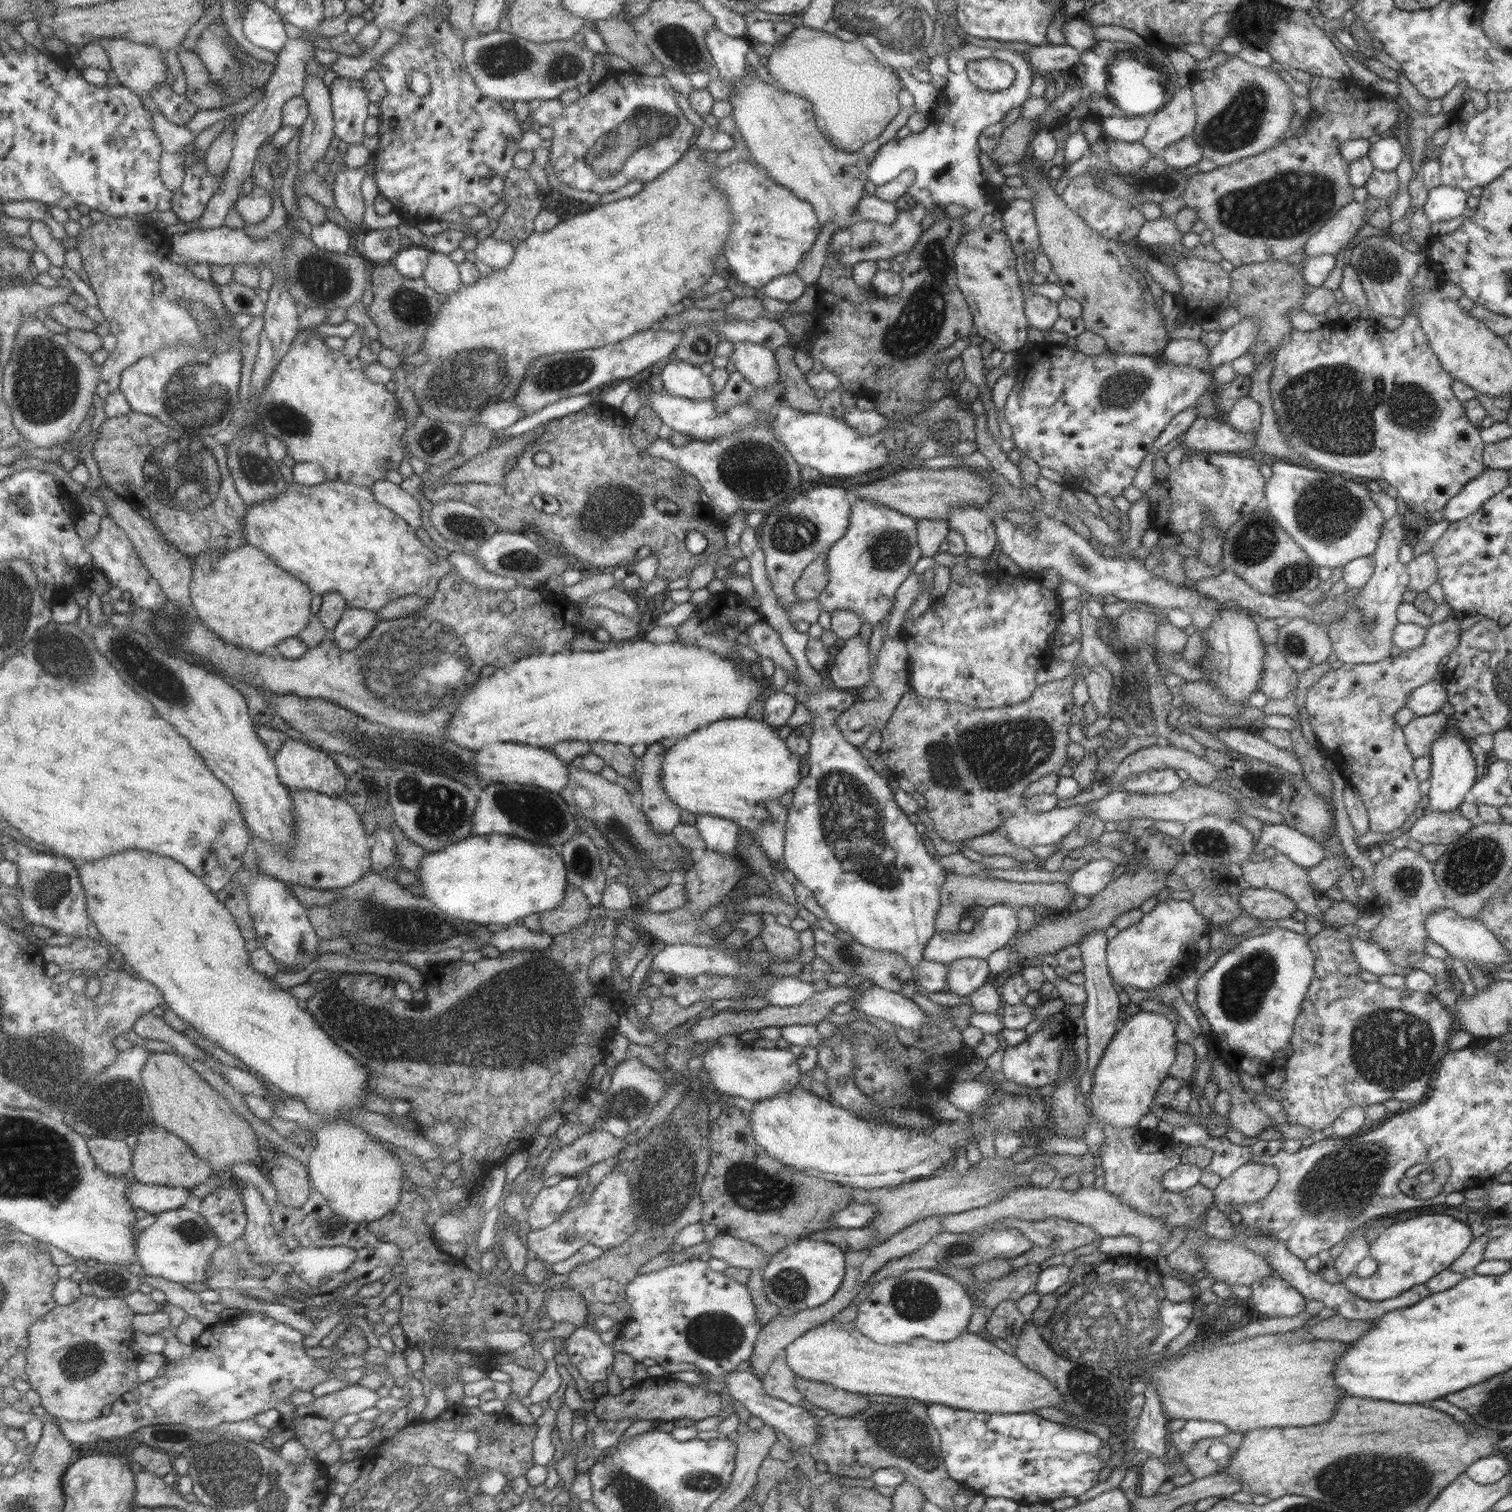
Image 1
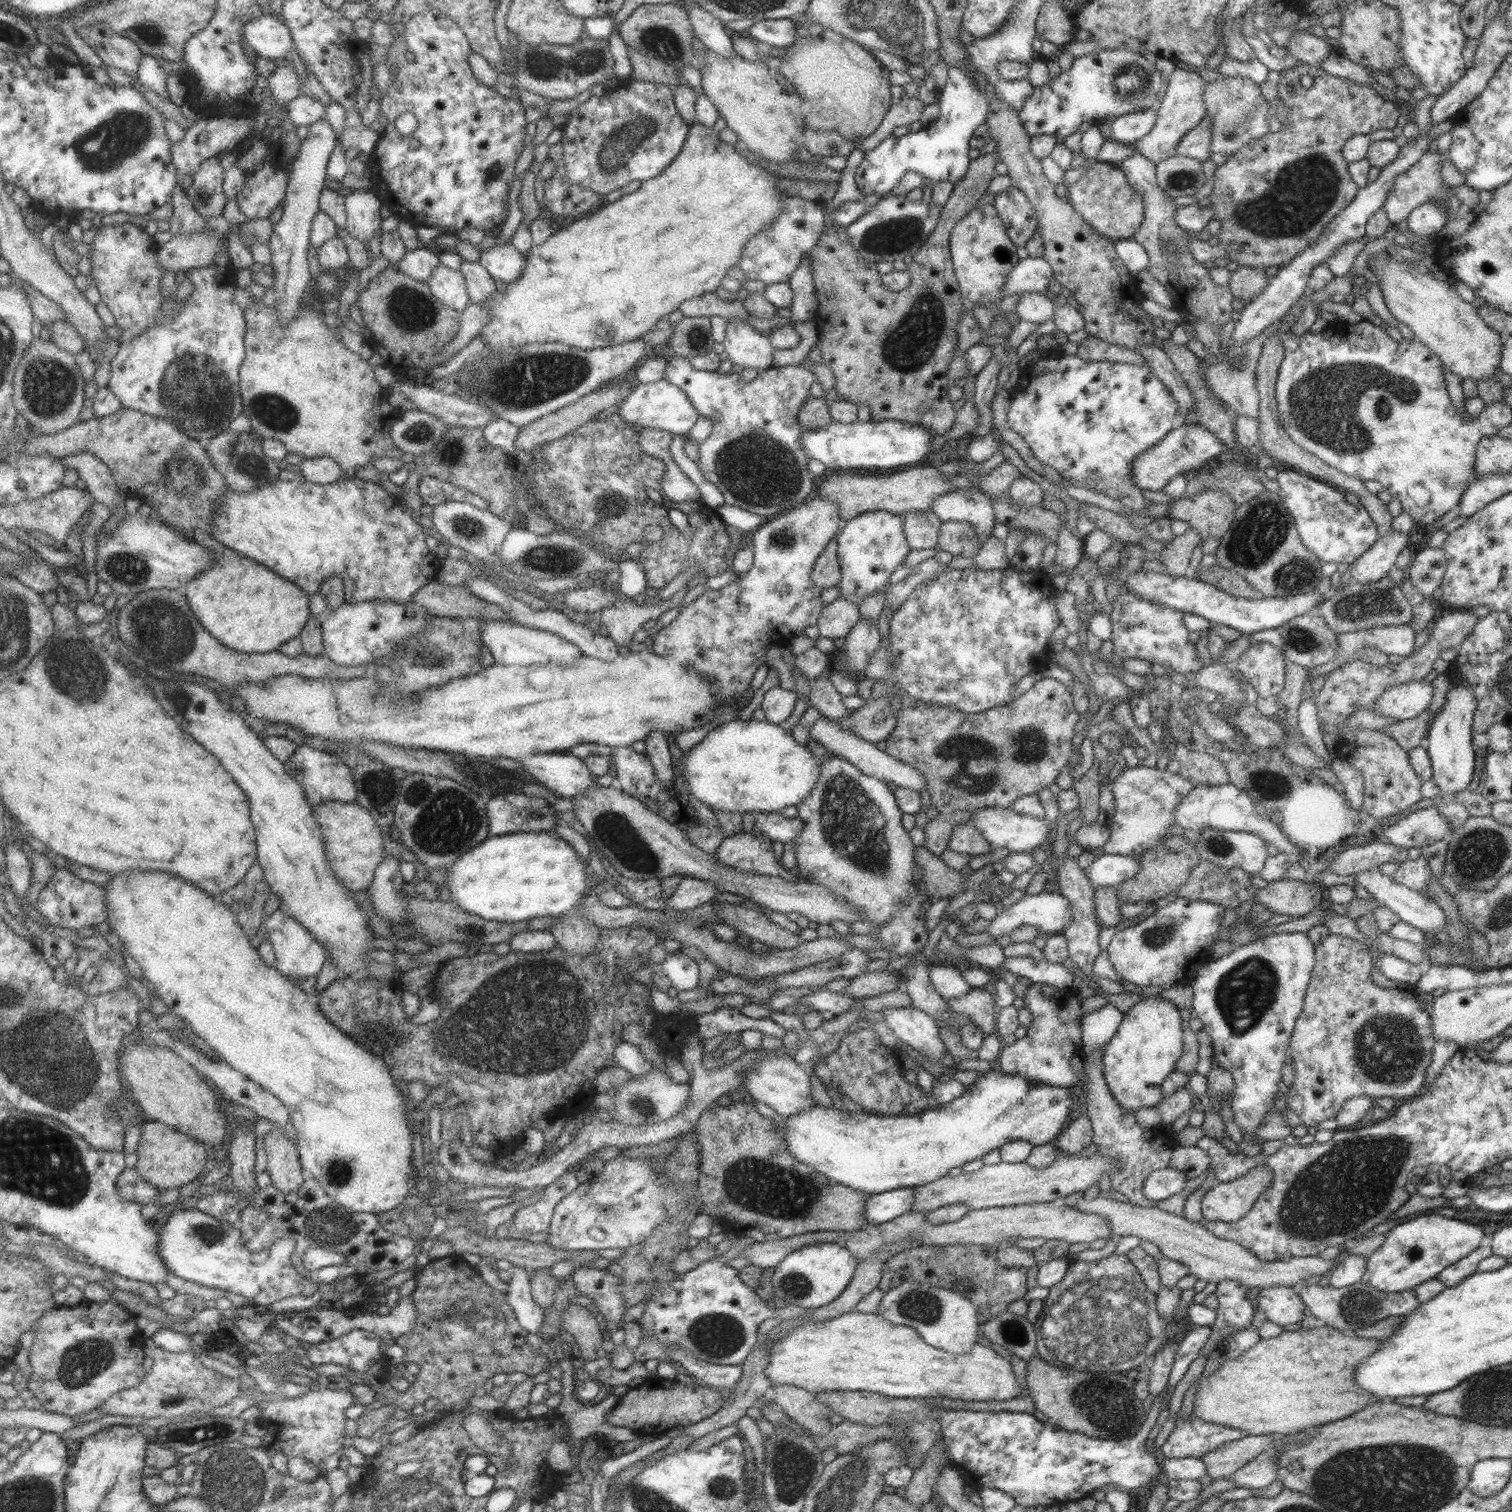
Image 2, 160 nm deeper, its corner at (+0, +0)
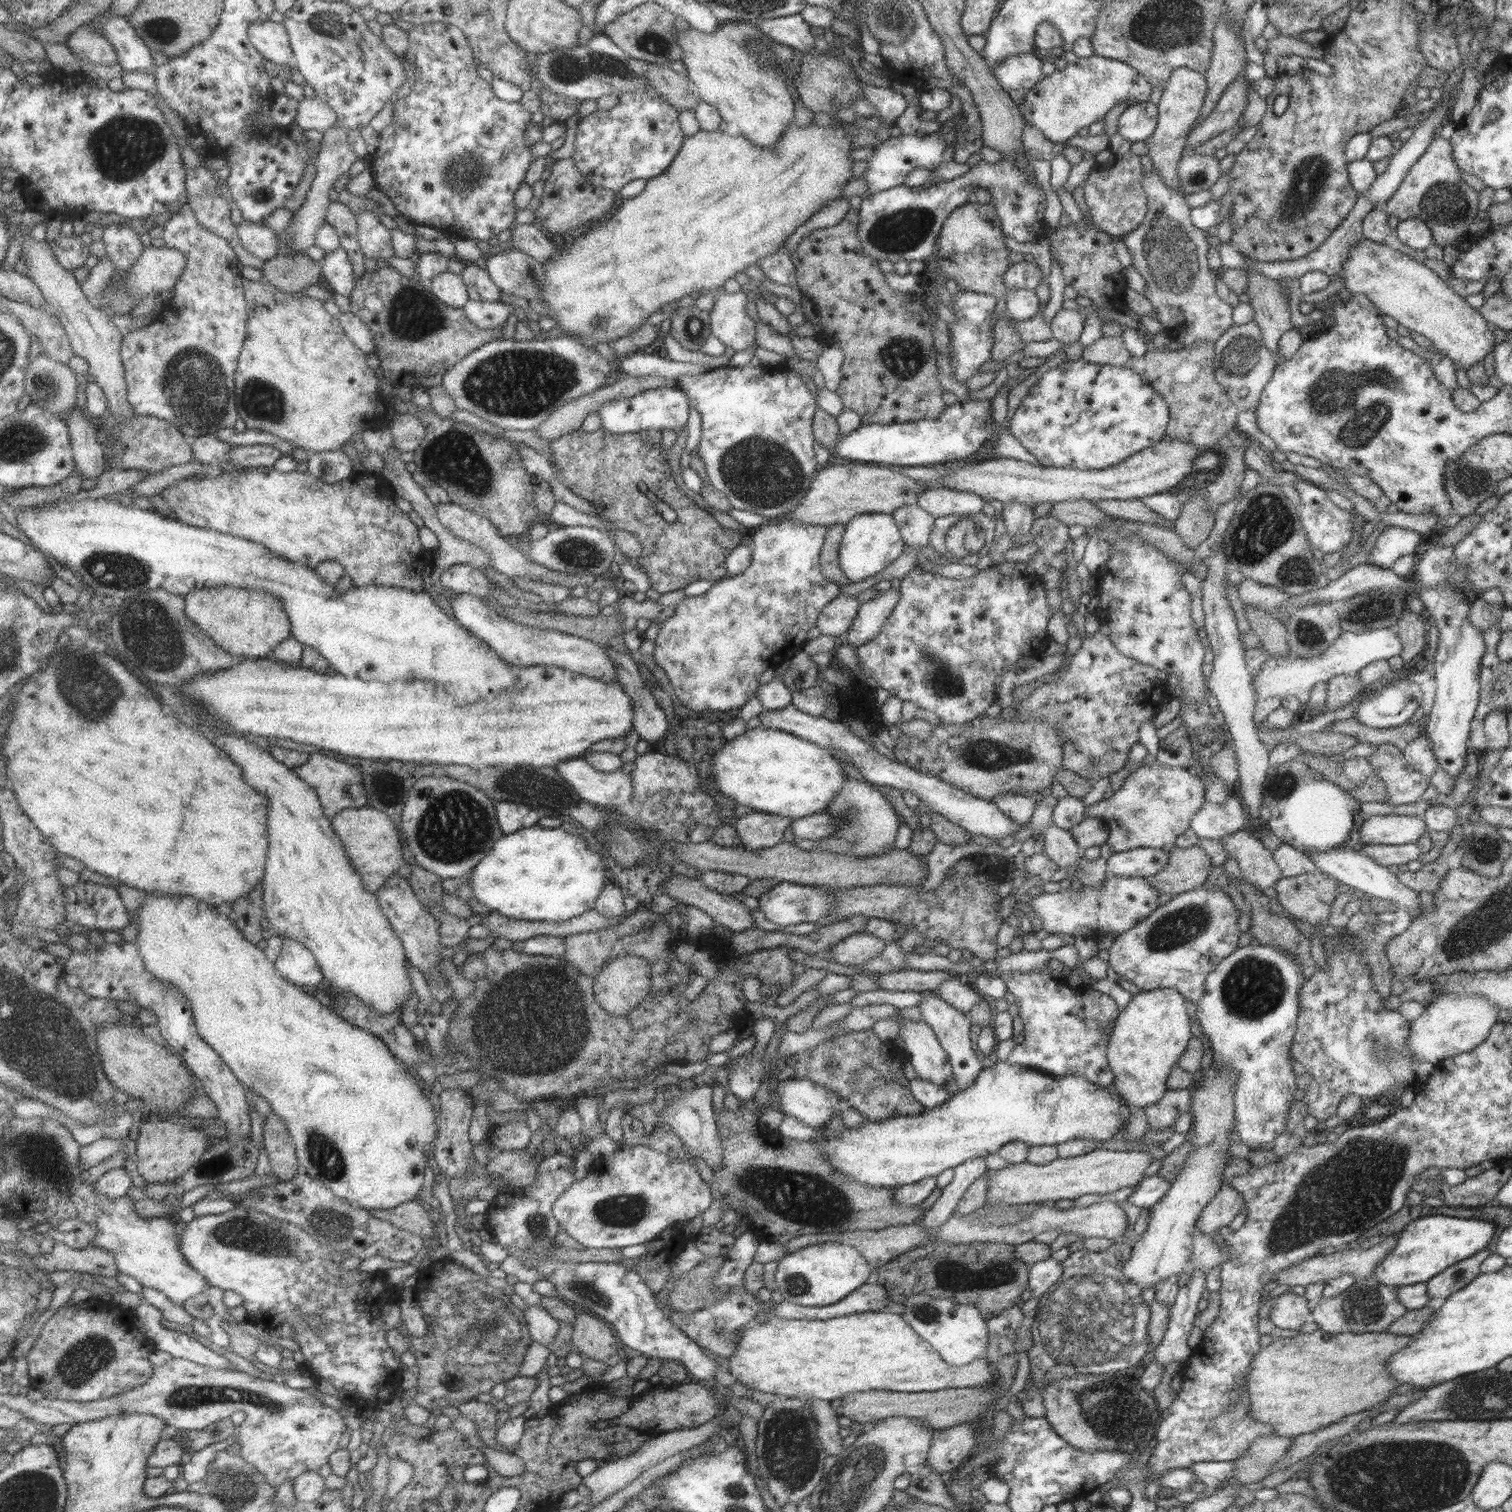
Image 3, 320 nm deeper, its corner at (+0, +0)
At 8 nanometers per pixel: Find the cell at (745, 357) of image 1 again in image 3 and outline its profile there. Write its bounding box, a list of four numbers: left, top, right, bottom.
[708,290,755,351]

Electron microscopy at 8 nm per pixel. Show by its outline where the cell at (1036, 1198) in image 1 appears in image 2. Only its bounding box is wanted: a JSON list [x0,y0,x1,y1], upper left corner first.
[1069,1195,1345,1288]

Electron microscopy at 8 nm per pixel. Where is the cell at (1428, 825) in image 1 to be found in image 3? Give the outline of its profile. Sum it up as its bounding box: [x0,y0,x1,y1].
[1358,816,1427,846]

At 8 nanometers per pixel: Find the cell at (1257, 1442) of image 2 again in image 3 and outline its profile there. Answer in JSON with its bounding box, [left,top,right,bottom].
[1229,1434,1294,1486]

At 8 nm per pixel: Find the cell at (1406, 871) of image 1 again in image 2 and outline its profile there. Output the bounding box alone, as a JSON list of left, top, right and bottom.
[1389,855,1432,899]

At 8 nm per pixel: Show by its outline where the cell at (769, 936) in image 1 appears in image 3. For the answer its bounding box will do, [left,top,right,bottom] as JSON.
[663,874,755,933]

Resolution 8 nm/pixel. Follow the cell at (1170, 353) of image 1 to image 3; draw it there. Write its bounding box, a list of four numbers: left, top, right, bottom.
[1214,320,1277,412]

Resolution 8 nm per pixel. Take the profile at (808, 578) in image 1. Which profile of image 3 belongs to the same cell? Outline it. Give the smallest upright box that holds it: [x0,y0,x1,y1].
[820,524,852,586]

